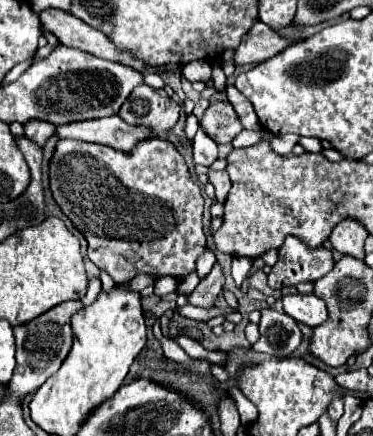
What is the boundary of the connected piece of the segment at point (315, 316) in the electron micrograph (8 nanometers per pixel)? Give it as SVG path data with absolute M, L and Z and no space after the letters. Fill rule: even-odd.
M304 293L284 295L282 303L284 303L284 311L292 319L296 319L298 323L304 323L308 327L320 325L328 317L326 303L316 295L304 295Z

